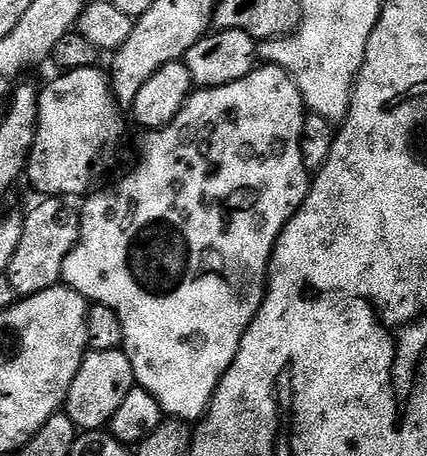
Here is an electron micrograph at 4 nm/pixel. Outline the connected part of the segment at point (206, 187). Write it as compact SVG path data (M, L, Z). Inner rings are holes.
M273 65L255 66L248 77L240 77L240 81L195 90L167 127L149 132L145 136L147 139L138 151L139 163L119 181L118 188L115 191L95 190L85 200L87 203L82 207L82 215L80 211L78 242L64 261L61 282L91 304L103 303L116 313L116 317L120 317L120 325L124 329L122 347L128 361L132 361L135 384L143 387L160 404L163 416L180 419L191 425L201 420L224 373L228 373L240 349L244 333L250 328L260 309L262 297L266 294L266 273L276 241L284 225L288 225L300 205L304 205L306 194L310 191L312 175L306 170L300 153L300 137L307 114L300 89L296 89L287 71Z

